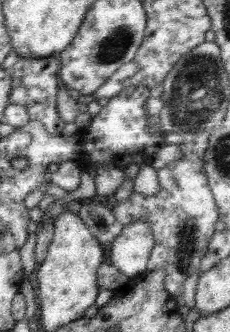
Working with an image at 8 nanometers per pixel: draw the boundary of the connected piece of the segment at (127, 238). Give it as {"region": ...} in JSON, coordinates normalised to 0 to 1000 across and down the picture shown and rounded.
{"region":[[[578,666],[526,690],[474,741],[474,795],[535,828],[587,843],[635,816],[670,741],[670,714],[648,672]]]}

